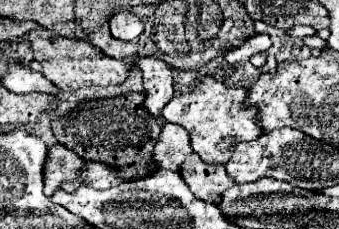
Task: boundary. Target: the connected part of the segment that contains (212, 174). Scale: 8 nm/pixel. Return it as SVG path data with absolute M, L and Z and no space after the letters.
M191 153L185 159L185 163L181 165L181 177L195 197L199 197L201 201L211 201L215 205L219 205L221 191L233 185L223 165L207 165L197 153Z

